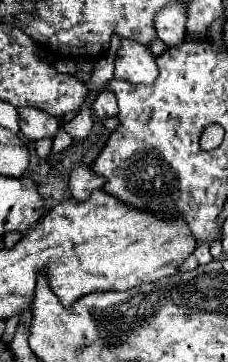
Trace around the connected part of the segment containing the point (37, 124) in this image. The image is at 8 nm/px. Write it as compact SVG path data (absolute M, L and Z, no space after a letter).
M20 109L20 133L32 141L54 137L58 133L58 119L40 109Z

